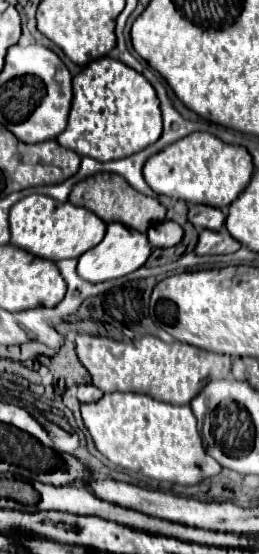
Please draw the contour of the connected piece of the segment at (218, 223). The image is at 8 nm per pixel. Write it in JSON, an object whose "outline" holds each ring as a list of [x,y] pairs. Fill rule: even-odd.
{"outline":[[[190,204],[188,220],[196,228],[208,228],[208,230],[222,230],[226,224],[226,216],[220,208],[204,206],[204,204]]]}

